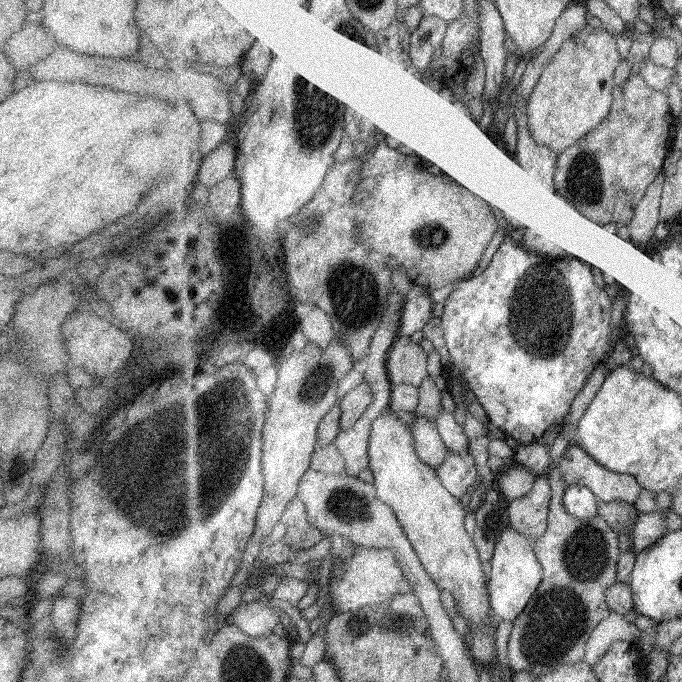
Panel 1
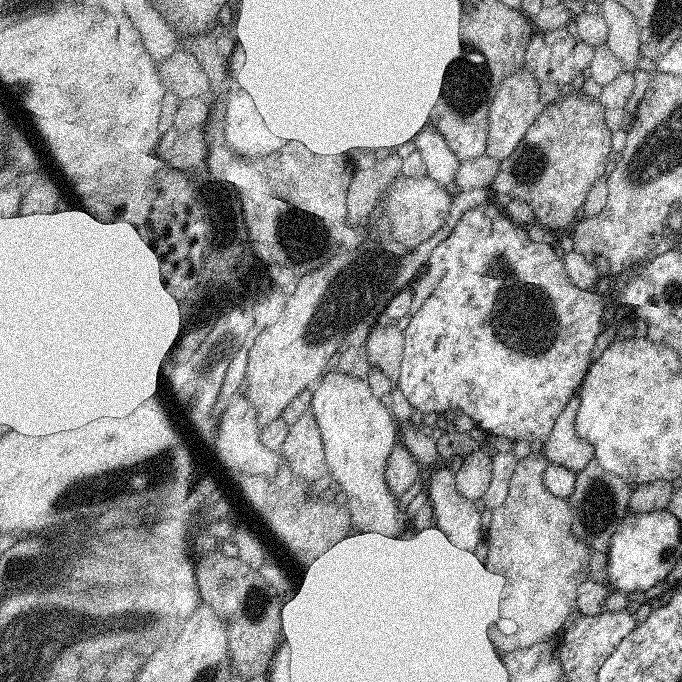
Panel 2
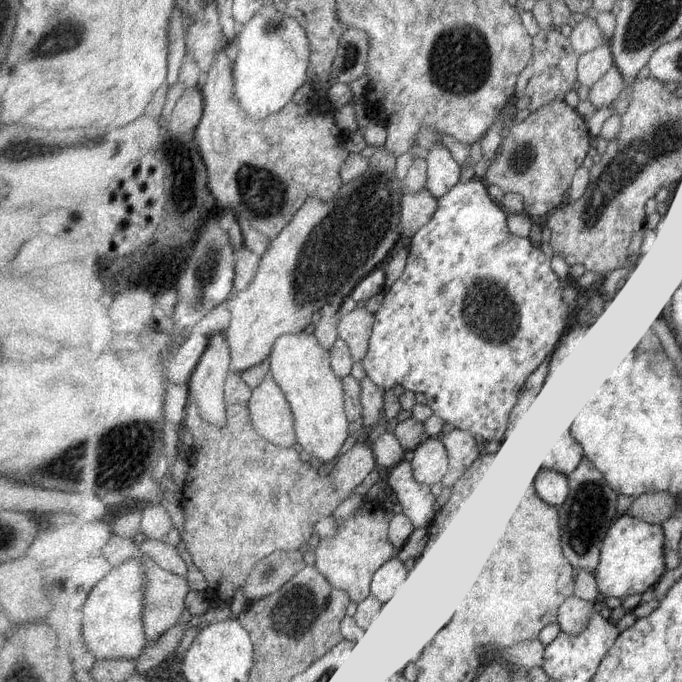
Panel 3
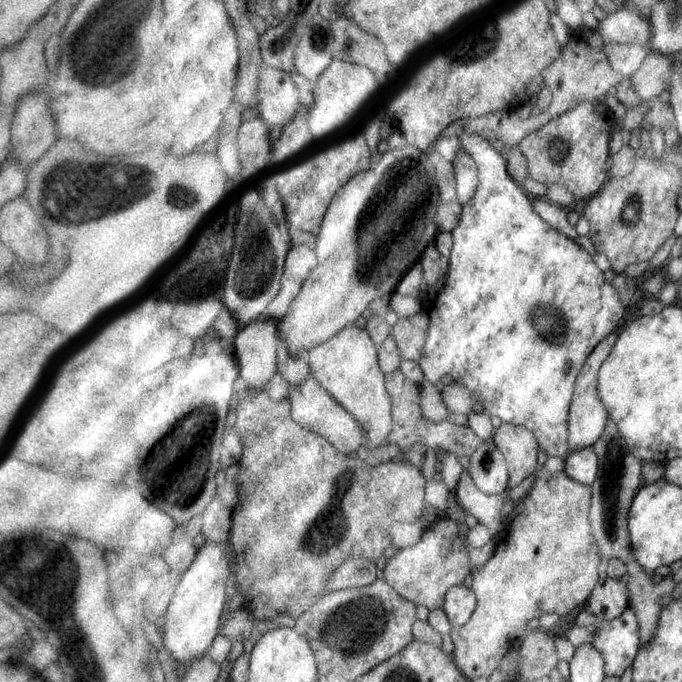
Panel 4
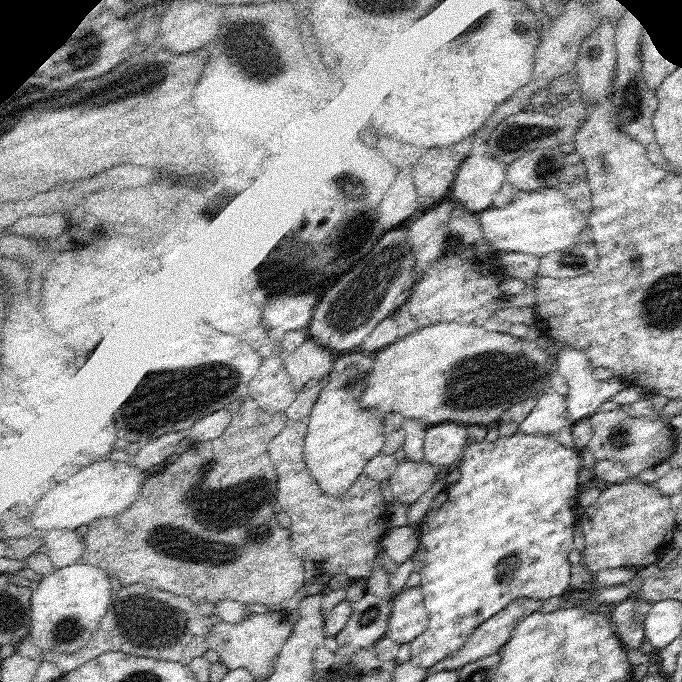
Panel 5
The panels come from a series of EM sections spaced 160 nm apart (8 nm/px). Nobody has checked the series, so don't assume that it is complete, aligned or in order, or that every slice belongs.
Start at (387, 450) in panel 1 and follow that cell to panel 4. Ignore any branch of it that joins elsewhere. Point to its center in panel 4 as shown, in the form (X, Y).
(347, 365)

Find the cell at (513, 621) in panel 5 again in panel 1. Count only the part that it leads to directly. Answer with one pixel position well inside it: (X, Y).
(578, 467)

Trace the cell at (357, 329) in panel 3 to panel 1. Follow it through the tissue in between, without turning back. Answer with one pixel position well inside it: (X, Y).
(409, 363)

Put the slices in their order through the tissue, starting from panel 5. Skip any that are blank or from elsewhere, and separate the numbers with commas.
5, 4, 3, 2, 1

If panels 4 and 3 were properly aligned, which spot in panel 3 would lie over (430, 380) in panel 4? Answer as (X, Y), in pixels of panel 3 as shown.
(393, 381)

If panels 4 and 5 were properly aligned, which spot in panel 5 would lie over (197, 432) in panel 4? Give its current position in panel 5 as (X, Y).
(183, 389)

